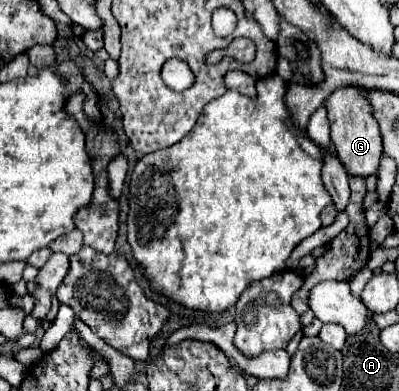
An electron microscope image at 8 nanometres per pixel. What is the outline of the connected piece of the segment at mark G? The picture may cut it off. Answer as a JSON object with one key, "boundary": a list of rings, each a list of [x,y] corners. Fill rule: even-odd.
{"boundary":[[[341,87],[325,99],[325,107],[329,113],[329,121],[331,121],[331,143],[337,151],[339,161],[345,165],[347,173],[351,177],[363,177],[363,179],[377,173],[383,147],[381,147],[377,121],[373,119],[371,105],[365,97],[365,89]]]}

